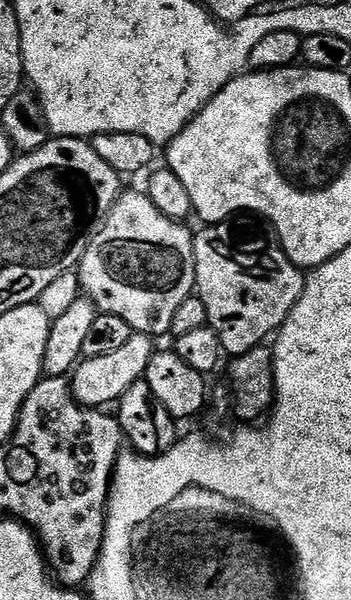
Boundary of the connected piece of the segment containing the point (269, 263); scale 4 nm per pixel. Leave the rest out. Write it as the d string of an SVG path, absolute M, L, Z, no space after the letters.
M248 215L239 219L217 221L204 227L201 233L197 232L194 237L194 263L195 292L202 299L202 303L206 303L208 324L222 339L222 347L229 358L265 344L281 329L284 320L304 294L305 274L286 255L276 230Z

